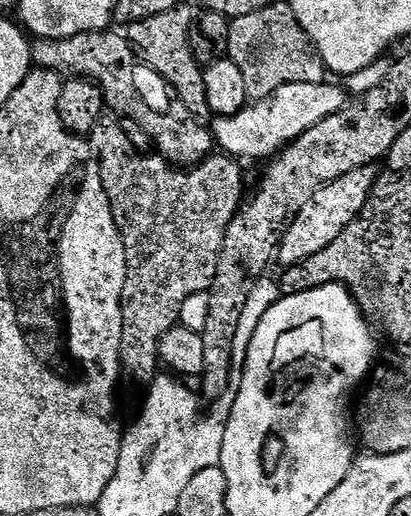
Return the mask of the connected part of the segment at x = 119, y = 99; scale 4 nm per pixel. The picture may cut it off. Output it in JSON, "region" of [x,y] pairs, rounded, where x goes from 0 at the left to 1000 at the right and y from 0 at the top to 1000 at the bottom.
{"region":[[[265,56],[217,60],[204,72],[182,76],[90,76],[85,83],[88,128],[146,134],[151,140],[168,138],[158,141],[185,140],[190,147],[229,155],[255,180],[258,209],[285,211],[302,202],[321,203],[336,190],[326,155],[333,122],[321,112],[314,116],[294,107],[275,107],[275,91],[302,93],[309,76],[302,66],[273,68],[270,62],[273,58]]]}

